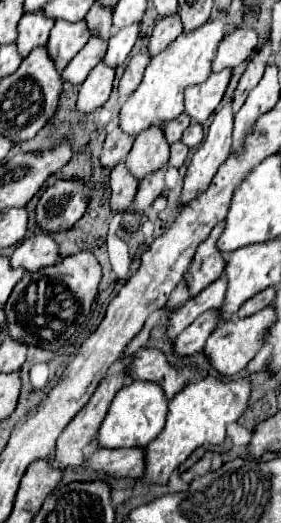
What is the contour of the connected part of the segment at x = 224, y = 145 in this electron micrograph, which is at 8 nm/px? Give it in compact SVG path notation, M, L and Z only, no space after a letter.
M229 102L215 114L213 124L209 126L209 132L207 132L205 144L201 144L199 150L193 154L191 166L185 176L183 194L181 194L183 204L191 202L199 192L203 192L211 184L217 168L231 154L233 122L235 122L235 112Z

